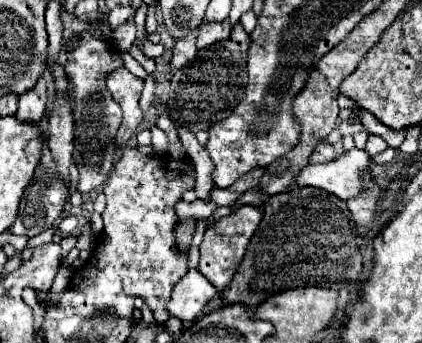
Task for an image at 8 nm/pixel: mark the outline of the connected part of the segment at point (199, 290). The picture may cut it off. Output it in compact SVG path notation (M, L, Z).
M190 269L174 287L172 297L168 301L170 317L178 317L180 321L194 321L202 315L204 307L214 299L214 285L202 277L198 269Z

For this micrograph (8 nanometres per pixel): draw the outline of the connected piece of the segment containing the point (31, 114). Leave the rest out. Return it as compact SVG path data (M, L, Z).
M40 79L34 89L20 95L16 117L22 123L36 125L42 119L44 109L46 109L46 85L44 85L44 79Z

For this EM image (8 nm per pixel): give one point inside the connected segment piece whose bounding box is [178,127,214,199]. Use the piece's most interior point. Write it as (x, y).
(201, 161)

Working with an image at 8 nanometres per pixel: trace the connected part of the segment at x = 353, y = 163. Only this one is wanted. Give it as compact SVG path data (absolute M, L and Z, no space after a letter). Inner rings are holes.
M350 149L338 159L322 165L306 165L296 177L296 185L320 187L336 197L348 201L362 191L364 173L368 171L372 159L364 149Z

